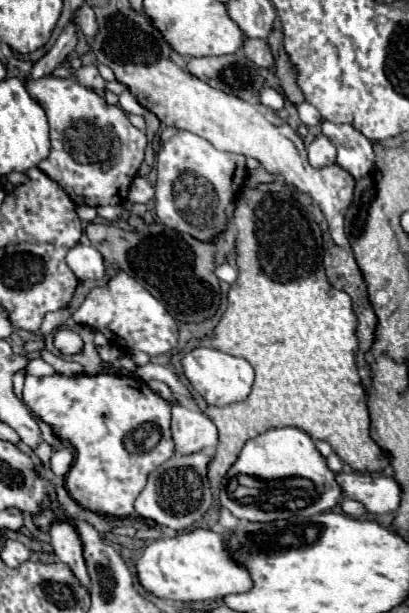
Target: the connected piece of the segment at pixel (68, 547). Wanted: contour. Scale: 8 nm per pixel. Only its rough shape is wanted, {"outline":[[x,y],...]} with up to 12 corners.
{"outline":[[69,520],[51,526],[57,560],[75,574],[83,588],[91,580],[83,546]]}

